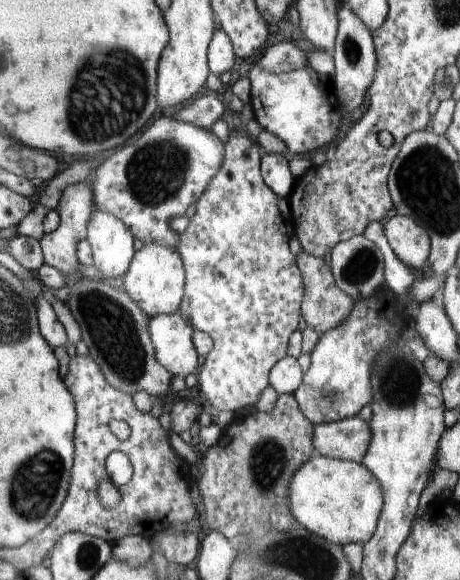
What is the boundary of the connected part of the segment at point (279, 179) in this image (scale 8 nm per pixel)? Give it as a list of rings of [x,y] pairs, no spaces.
[[[268,153],[261,158],[261,175],[264,182],[281,198],[287,198],[292,190],[294,177],[290,173],[288,161],[282,154]]]

